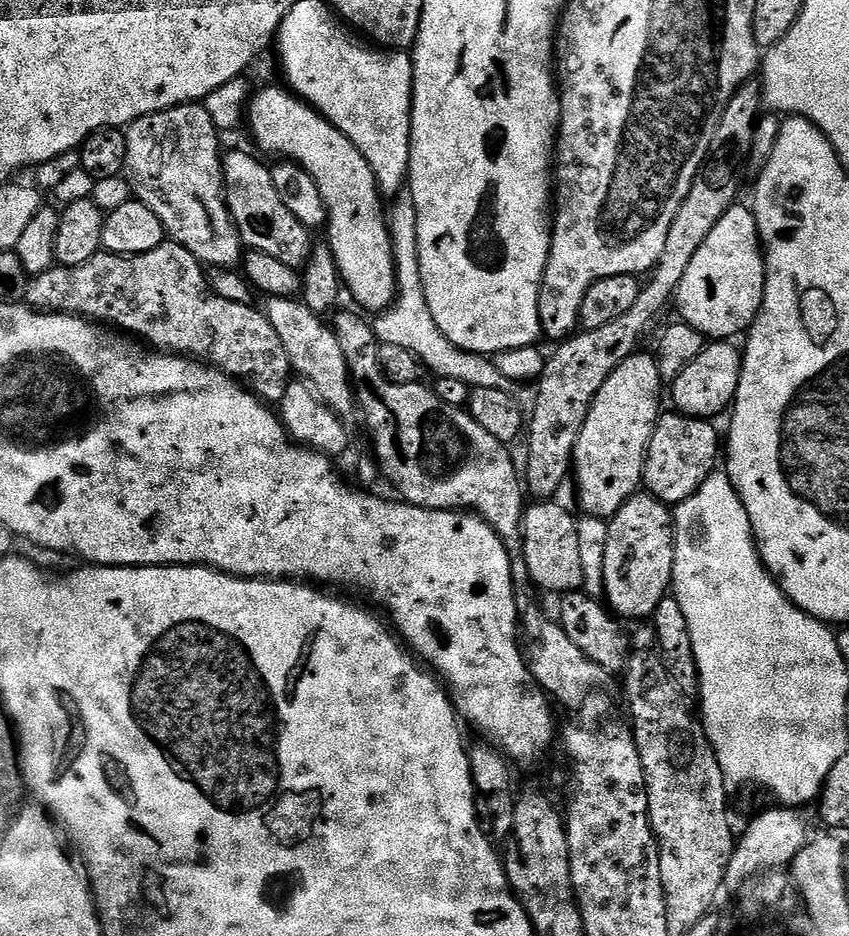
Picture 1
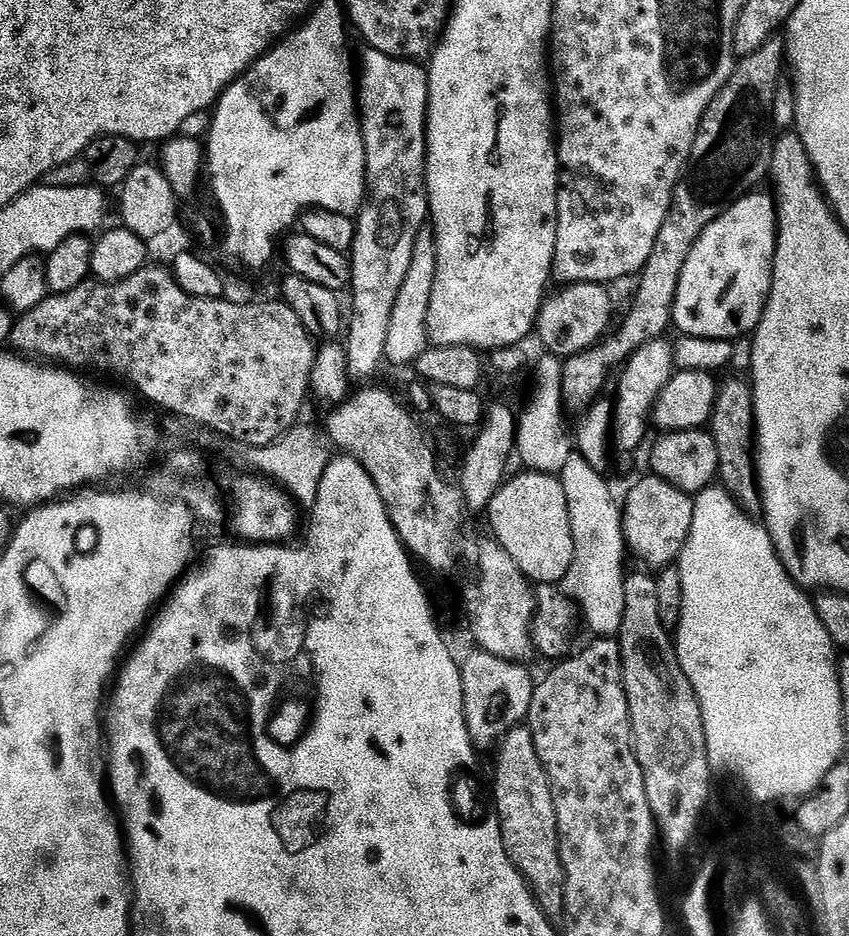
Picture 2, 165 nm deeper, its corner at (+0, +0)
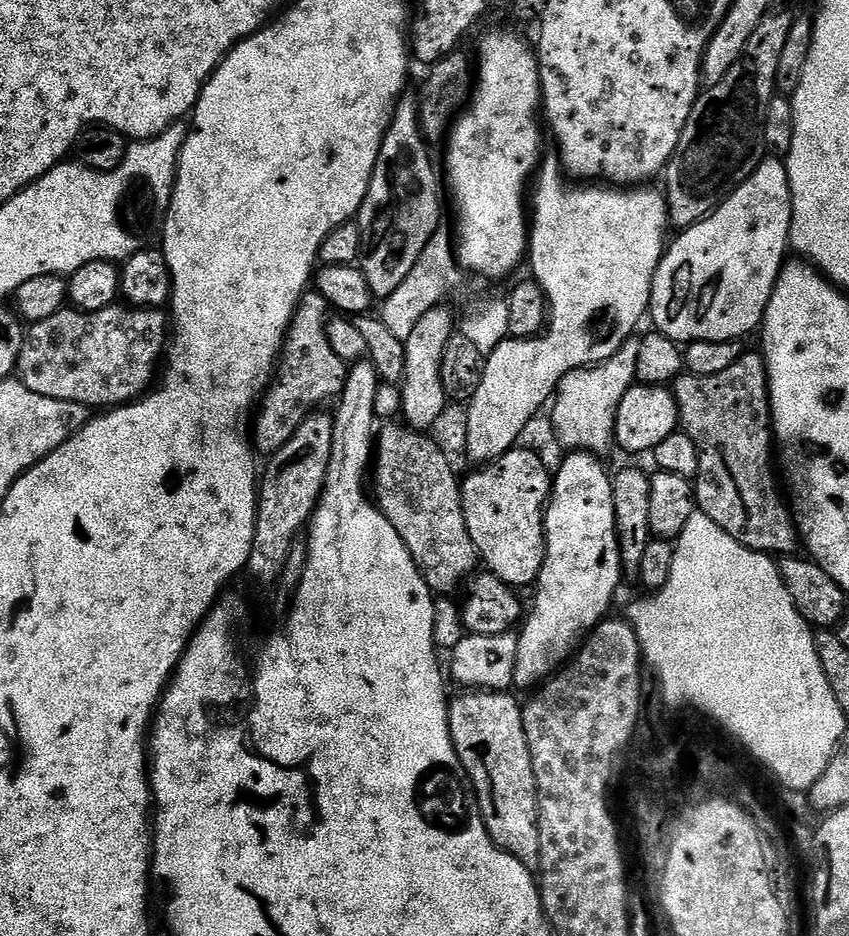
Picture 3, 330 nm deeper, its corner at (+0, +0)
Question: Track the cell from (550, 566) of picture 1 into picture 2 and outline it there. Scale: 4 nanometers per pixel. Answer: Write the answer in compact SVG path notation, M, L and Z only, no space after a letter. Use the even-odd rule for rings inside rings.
M520 470L516 477L505 479L494 494L486 509L488 524L492 527L491 535L496 543L510 554L510 558L518 564L518 570L537 585L559 585L566 578L576 553L574 538L570 530L570 518L566 510L566 496L562 494L562 486L556 476L547 476L541 472Z

